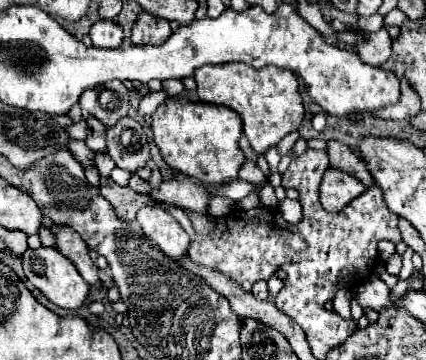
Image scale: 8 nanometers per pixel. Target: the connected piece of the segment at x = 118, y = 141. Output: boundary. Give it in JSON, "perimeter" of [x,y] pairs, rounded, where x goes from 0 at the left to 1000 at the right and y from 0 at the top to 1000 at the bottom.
{"perimeter":[[[286,328],[286,339],[277,339],[277,350],[254,356],[254,428],[272,450],[277,467],[300,472],[300,478],[319,478],[324,467],[347,461],[347,450],[352,450],[352,400],[347,400],[338,356],[315,328]]]}

